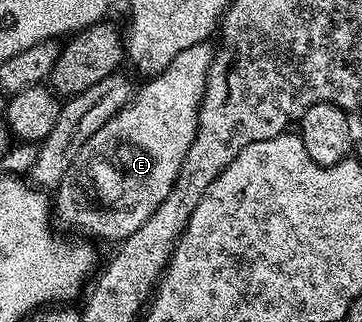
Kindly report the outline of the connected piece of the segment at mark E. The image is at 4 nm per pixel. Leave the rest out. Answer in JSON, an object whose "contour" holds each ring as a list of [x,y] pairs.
{"contour":[[[209,42],[191,45],[184,53],[176,53],[172,61],[168,61],[168,69],[159,75],[147,78],[143,87],[137,88],[133,99],[124,109],[120,109],[88,141],[82,143],[80,153],[76,153],[76,161],[68,165],[68,173],[60,181],[53,196],[52,203],[56,208],[56,223],[66,231],[79,231],[79,236],[90,241],[103,239],[106,243],[117,245],[122,240],[132,237],[156,209],[160,209],[160,201],[168,197],[176,177],[180,173],[180,165],[196,137],[198,128],[198,110],[204,97],[208,69],[212,65],[215,48]]]}

